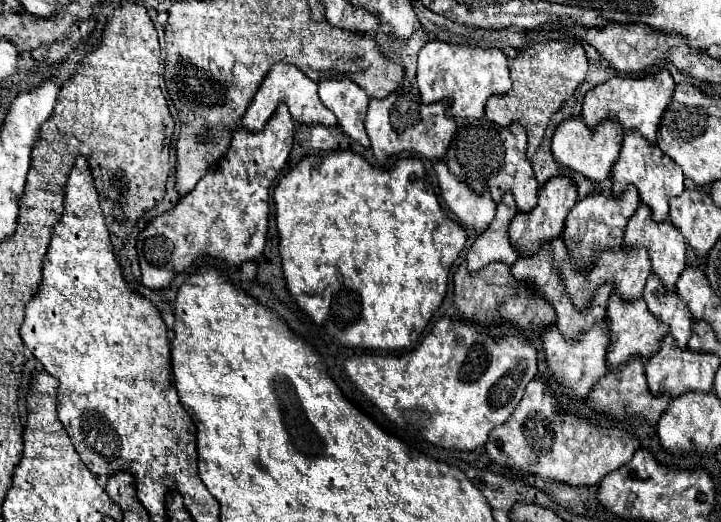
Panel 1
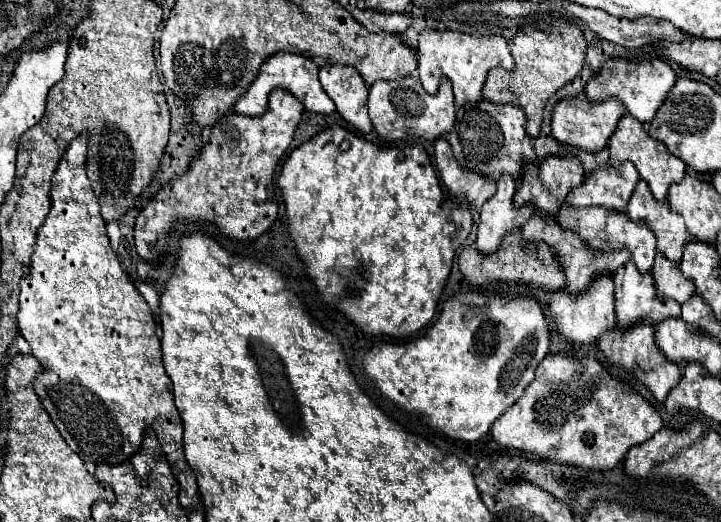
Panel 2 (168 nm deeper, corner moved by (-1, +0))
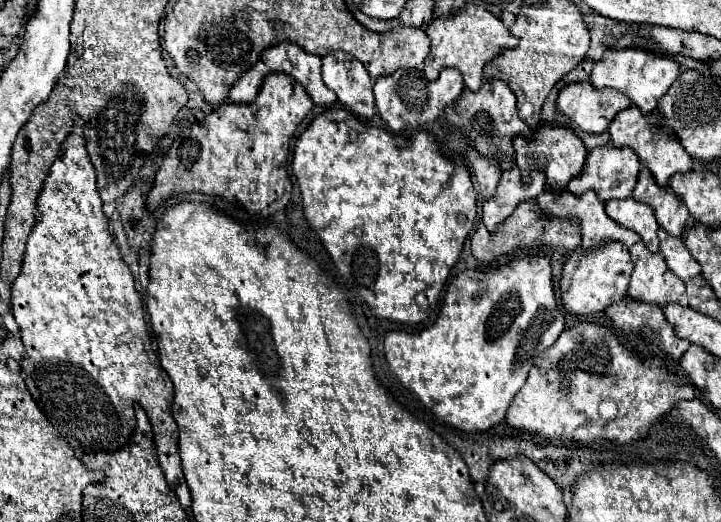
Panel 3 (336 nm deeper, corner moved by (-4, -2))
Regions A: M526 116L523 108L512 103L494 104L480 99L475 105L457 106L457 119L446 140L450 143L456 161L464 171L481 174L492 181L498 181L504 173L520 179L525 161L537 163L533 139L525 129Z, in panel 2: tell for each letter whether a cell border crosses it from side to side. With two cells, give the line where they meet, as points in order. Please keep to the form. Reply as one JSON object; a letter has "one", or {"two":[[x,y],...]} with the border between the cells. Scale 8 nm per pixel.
{"A":"one"}

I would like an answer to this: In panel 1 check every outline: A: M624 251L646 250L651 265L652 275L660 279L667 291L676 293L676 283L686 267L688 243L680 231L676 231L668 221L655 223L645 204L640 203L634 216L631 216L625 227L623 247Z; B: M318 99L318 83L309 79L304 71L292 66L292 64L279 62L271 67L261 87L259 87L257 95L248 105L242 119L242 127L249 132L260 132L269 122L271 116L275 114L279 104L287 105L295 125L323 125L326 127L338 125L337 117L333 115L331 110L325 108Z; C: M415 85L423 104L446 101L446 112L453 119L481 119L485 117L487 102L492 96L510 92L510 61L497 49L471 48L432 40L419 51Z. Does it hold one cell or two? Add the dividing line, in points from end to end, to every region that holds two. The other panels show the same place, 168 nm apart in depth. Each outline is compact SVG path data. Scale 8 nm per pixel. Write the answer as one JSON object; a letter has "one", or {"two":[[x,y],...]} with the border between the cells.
{"A":"one","B":"one","C":"one"}

